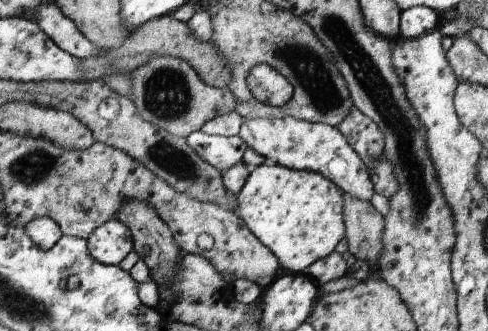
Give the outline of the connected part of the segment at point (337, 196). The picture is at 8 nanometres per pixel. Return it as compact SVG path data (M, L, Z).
M275 163L257 166L247 176L245 185L237 194L237 215L248 225L249 229L278 256L282 272L304 273L311 264L330 255L335 245L345 237L345 215L343 195L323 174L307 170L292 170Z

